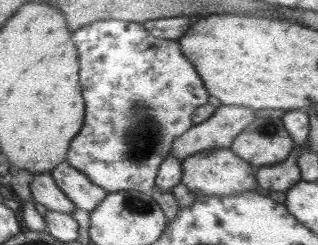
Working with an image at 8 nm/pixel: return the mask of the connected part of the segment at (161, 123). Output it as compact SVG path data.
M118 19L99 20L95 23L84 24L81 29L75 29L73 35L71 35L71 39L73 39L73 43L75 43L77 51L79 51L79 85L81 85L81 93L83 93L83 99L85 99L85 119L83 119L83 126L69 143L66 162L106 193L133 190L150 195L154 187L154 180L158 173L159 164L170 155L171 144L173 144L175 138L181 134L185 134L185 131L192 127L191 116L193 116L195 108L207 103L208 93L204 88L201 78L197 75L195 68L181 53L176 40L156 38L149 34L140 23L126 22Z

